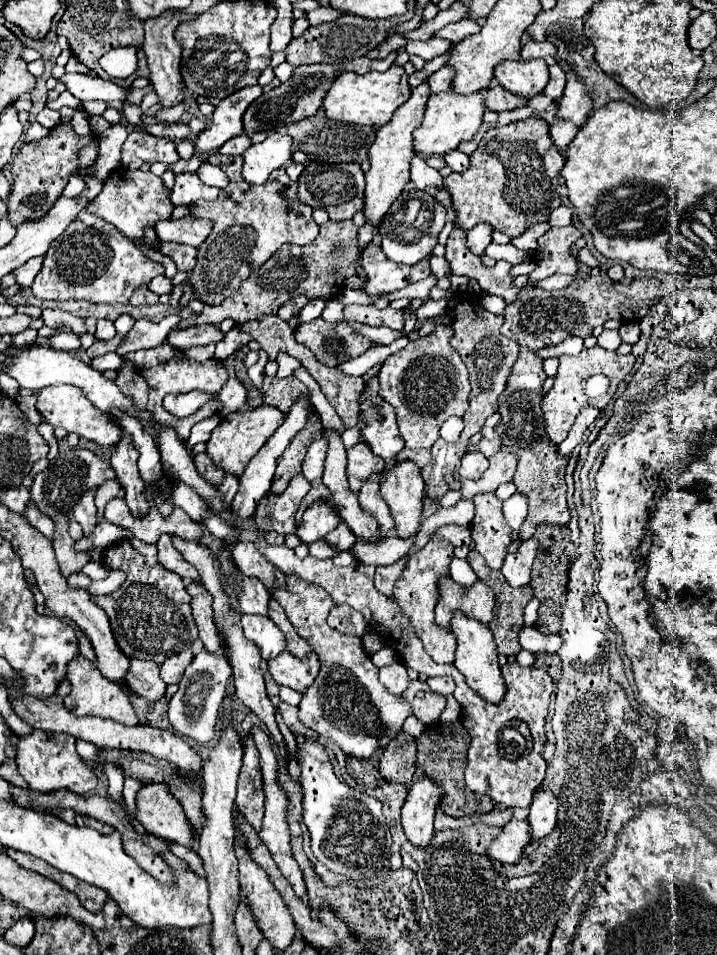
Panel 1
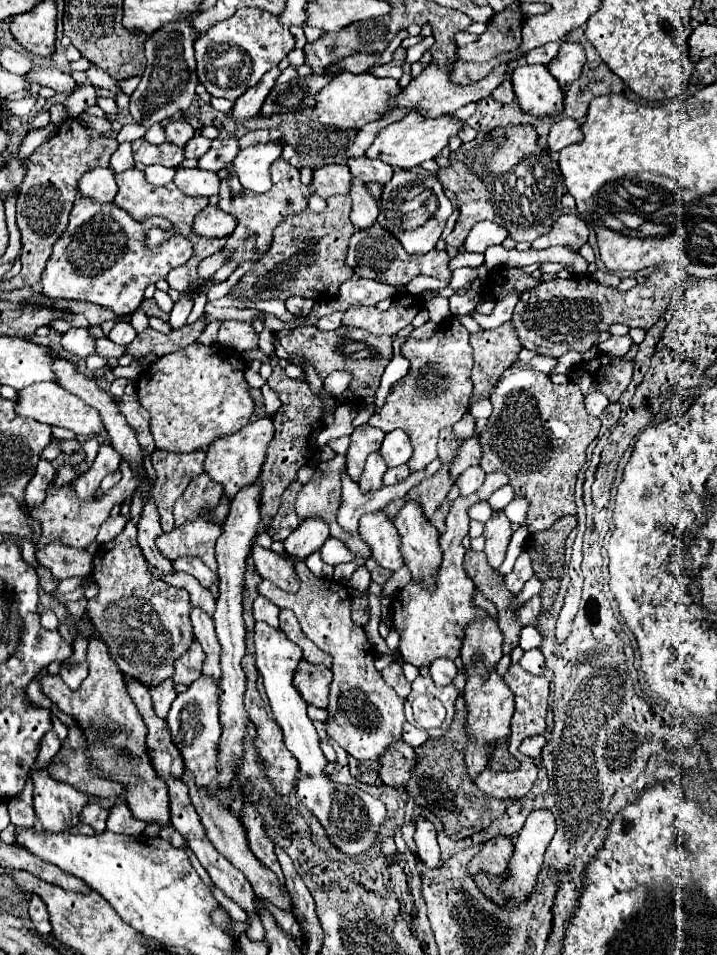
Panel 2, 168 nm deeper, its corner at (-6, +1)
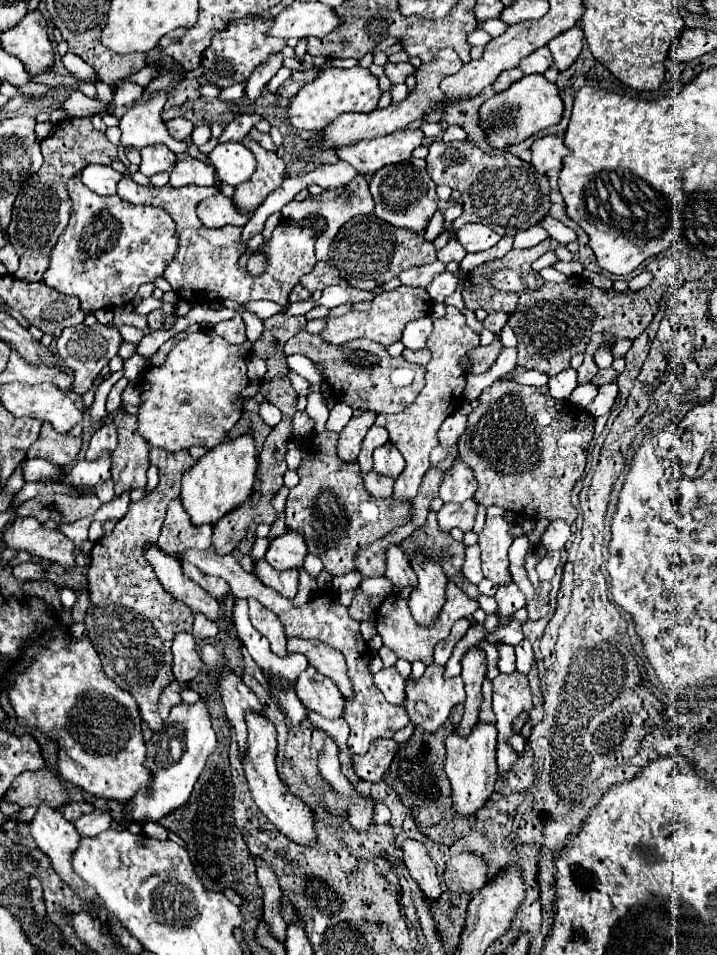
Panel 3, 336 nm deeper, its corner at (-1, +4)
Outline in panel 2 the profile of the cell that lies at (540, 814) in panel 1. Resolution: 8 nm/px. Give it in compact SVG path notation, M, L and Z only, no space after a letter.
M537 809L527 817L527 821L525 821L525 825L523 825L523 829L515 841L515 853L513 853L509 869L507 869L509 879L507 879L507 883L501 885L501 891L505 895L509 895L511 903L519 903L531 893L531 887L535 885L537 873L541 871L541 865L543 865L543 855L545 855L553 835L555 835L555 817L551 811Z

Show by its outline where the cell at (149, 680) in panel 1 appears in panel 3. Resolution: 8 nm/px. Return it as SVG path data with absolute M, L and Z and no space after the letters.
M173 681L170 686L162 692L162 696L160 696L160 700L158 700L158 714L160 714L162 720L166 720L168 714L170 714L170 710L182 702L180 692L186 688L190 688L188 682L179 684L177 681Z

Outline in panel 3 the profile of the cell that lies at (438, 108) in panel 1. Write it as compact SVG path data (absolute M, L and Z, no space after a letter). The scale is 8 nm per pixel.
M400 130L388 136L360 140L350 146L342 146L336 150L338 158L354 166L354 170L366 178L370 178L376 170L408 160L414 148L418 148L424 140L422 130Z

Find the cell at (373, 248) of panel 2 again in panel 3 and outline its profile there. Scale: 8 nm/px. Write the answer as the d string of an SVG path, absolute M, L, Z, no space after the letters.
M374 214L350 218L332 242L332 264L350 286L360 290L374 290L376 286L396 278L402 270L430 264L434 260L436 248L424 240L424 232L394 228Z

